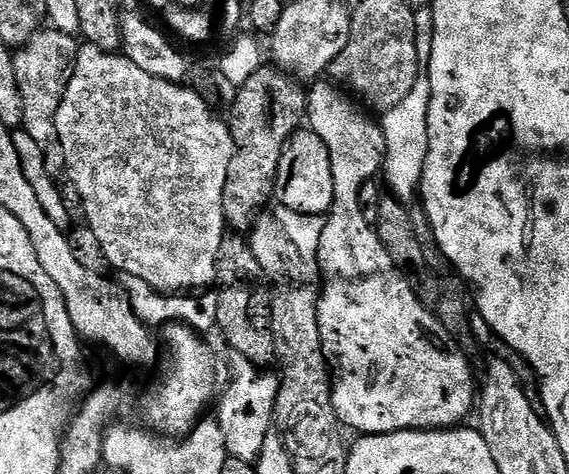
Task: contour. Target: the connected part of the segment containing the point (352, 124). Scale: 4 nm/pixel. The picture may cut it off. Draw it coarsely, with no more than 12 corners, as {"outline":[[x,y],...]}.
{"outline":[[306,91],[332,160],[316,261],[334,410],[362,436],[454,428],[472,362],[364,216],[382,127]]}

